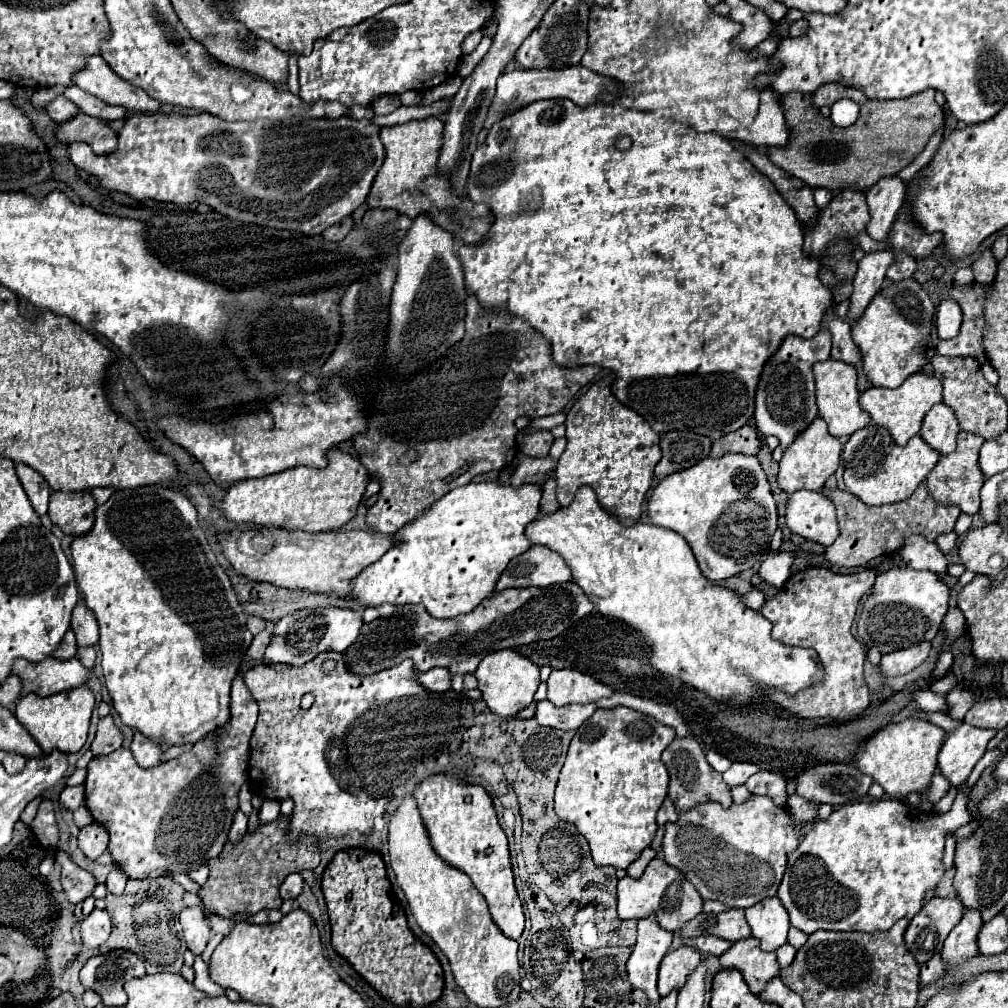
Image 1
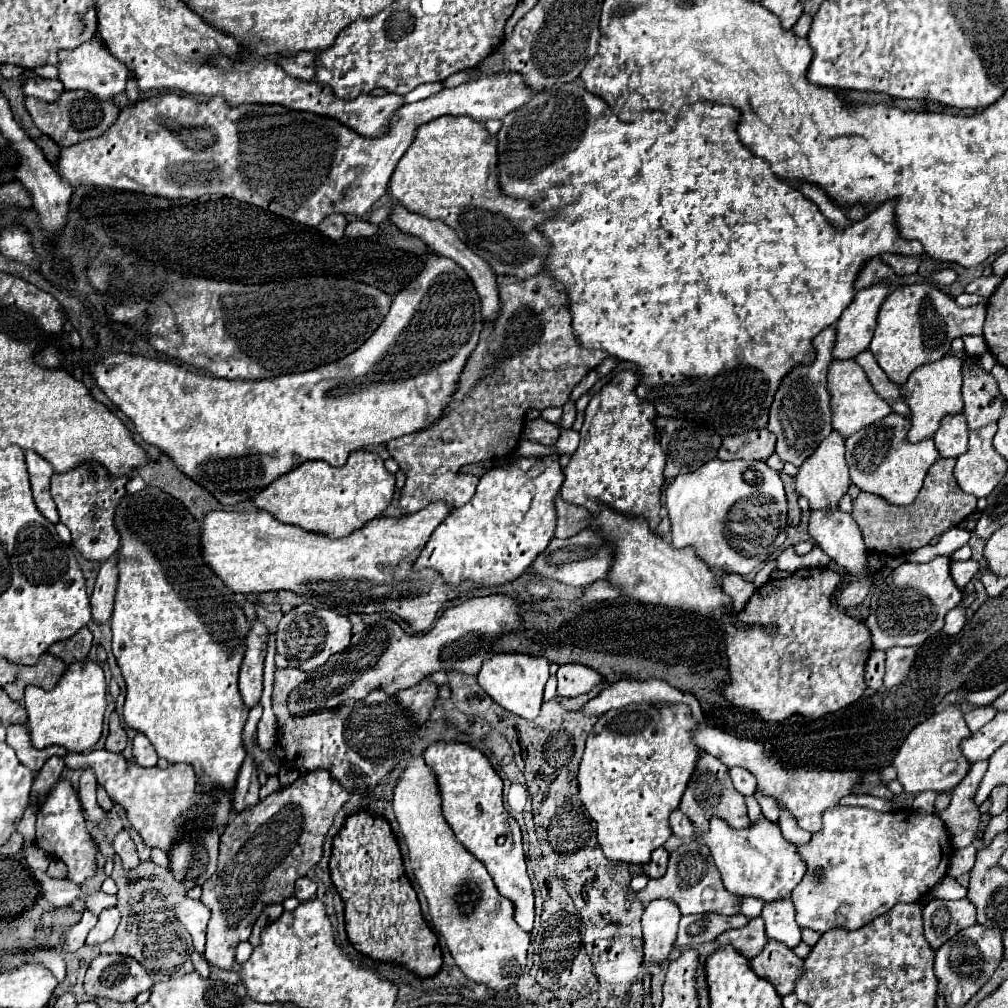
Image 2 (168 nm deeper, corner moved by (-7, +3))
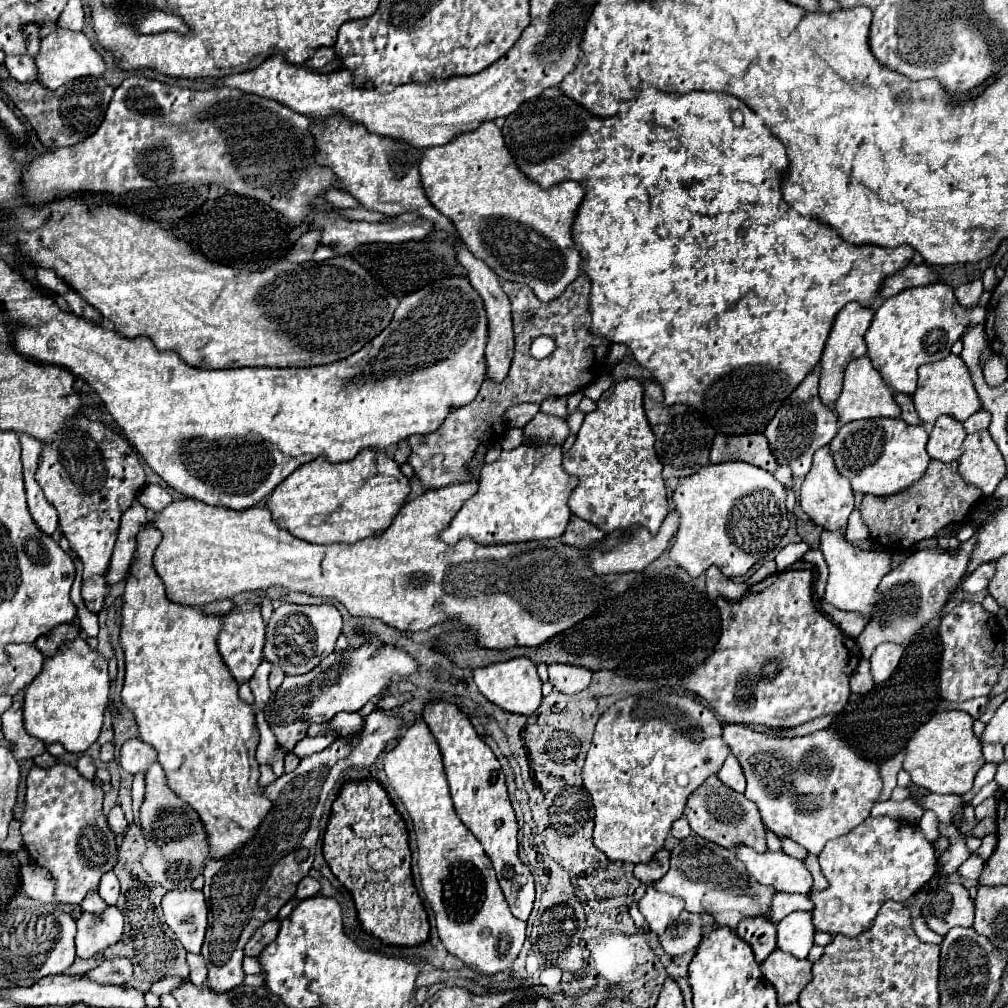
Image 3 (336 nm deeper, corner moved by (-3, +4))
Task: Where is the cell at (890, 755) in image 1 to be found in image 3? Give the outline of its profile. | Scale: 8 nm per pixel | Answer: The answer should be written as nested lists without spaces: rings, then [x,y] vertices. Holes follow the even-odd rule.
[[[947,710],[947,712],[935,714],[927,724],[923,724],[913,734],[913,738],[907,744],[903,770],[911,776],[911,782],[915,786],[925,788],[929,792],[935,792],[935,794],[965,794],[965,792],[971,790],[973,778],[983,764],[985,764],[985,760],[981,756],[981,742],[973,734],[973,718],[967,712],[961,712],[961,710]]]

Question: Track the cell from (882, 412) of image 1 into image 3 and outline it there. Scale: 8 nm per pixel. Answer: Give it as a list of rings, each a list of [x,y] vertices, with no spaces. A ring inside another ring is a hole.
[[[949,354],[947,358],[939,360],[939,362],[923,364],[917,372],[919,372],[919,382],[917,382],[917,390],[913,392],[913,404],[915,404],[915,410],[917,410],[923,426],[927,426],[927,430],[943,414],[949,414],[949,416],[957,418],[959,422],[965,422],[975,410],[981,408],[981,400],[973,388],[969,370],[959,356]]]

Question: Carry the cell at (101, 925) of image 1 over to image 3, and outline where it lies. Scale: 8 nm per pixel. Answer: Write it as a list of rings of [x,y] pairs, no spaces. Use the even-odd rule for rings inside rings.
[[[109,906],[99,914],[81,914],[76,924],[75,944],[79,958],[95,956],[115,944],[123,934],[123,916],[117,906]]]

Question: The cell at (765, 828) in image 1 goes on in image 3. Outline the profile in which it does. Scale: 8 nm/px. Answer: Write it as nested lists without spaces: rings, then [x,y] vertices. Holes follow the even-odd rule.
[[[743,844],[735,848],[737,860],[741,860],[747,868],[747,874],[757,880],[759,884],[771,886],[779,892],[801,892],[805,894],[811,890],[811,874],[803,866],[801,860],[785,854],[785,852],[755,852]]]

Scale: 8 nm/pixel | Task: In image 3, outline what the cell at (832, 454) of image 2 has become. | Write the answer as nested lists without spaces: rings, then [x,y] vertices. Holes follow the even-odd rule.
[[[823,446],[821,450],[815,452],[813,458],[813,466],[809,470],[809,474],[805,476],[803,484],[801,484],[801,494],[799,494],[799,504],[805,510],[805,514],[819,526],[827,528],[827,530],[839,530],[847,526],[847,518],[851,514],[851,510],[855,508],[853,504],[853,490],[847,478],[843,478],[839,474],[839,470],[835,468],[833,462],[833,452],[829,446]]]

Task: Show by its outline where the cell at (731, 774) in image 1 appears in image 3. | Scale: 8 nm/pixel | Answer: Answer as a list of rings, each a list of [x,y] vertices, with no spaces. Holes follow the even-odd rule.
[[[729,756],[725,760],[725,764],[721,766],[721,770],[719,770],[717,776],[719,776],[719,780],[725,786],[733,788],[735,792],[745,792],[745,774],[743,774],[743,768],[739,766],[739,762],[735,758]]]

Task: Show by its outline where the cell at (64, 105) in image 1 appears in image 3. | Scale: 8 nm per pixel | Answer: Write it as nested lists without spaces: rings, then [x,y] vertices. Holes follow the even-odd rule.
[[[29,54],[19,56],[19,58],[7,56],[5,58],[5,66],[7,66],[11,78],[15,78],[17,82],[37,82],[39,80],[37,68],[35,68],[35,60]]]

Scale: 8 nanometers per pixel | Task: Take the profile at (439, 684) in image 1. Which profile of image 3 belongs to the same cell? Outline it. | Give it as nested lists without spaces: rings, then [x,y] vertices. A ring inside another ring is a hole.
[[[375,708],[365,718],[365,728],[361,736],[355,738],[351,750],[333,742],[323,752],[301,760],[291,774],[279,776],[263,790],[263,796],[269,798],[273,806],[259,824],[255,836],[227,858],[211,858],[205,864],[203,894],[209,904],[211,922],[207,926],[201,954],[209,970],[207,986],[211,986],[211,990],[231,990],[243,982],[243,946],[263,922],[275,918],[281,906],[295,896],[295,884],[299,884],[311,870],[319,838],[319,820],[329,792],[343,780],[345,770],[371,768],[377,762],[377,756],[399,740],[403,724],[403,718],[393,716],[383,708]]]

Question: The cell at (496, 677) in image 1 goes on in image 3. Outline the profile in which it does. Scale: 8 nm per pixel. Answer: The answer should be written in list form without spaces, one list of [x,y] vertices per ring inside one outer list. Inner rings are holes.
[[[513,658],[507,662],[497,662],[497,664],[477,668],[477,670],[473,670],[473,678],[475,678],[479,692],[489,702],[497,704],[499,708],[503,708],[507,712],[529,716],[541,704],[541,684],[543,682],[537,674],[537,666],[529,658]]]

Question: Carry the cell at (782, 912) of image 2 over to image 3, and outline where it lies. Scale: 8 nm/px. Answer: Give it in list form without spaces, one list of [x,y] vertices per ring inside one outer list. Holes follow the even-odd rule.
[[[791,912],[777,922],[777,948],[797,958],[807,958],[813,946],[815,928],[809,912]]]

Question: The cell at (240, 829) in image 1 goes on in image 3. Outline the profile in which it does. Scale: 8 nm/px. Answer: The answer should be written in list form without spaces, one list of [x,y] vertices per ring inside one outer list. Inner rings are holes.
[[[263,660],[261,666],[257,668],[257,672],[253,674],[253,678],[249,680],[249,686],[251,686],[251,692],[255,696],[255,706],[257,710],[263,710],[271,692],[269,692],[269,684],[267,684],[267,678],[269,678],[269,672],[271,672],[271,667],[273,664]]]

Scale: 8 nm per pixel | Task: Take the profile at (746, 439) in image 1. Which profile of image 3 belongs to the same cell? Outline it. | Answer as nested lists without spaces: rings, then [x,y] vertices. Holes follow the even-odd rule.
[[[717,434],[711,446],[711,462],[729,462],[729,460],[749,462],[767,472],[773,472],[777,468],[777,462],[769,450],[765,434],[739,434],[739,436]]]

